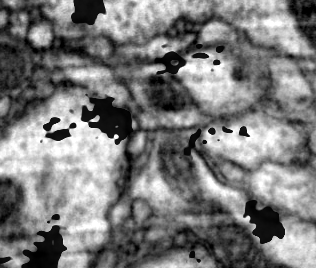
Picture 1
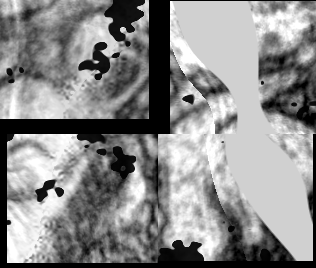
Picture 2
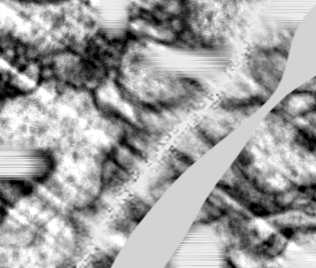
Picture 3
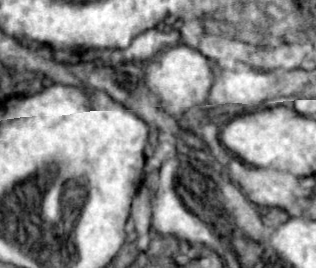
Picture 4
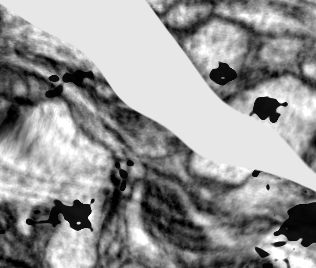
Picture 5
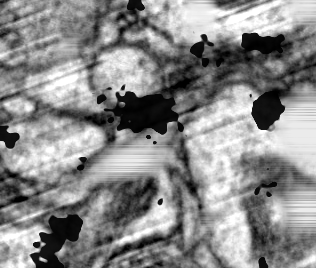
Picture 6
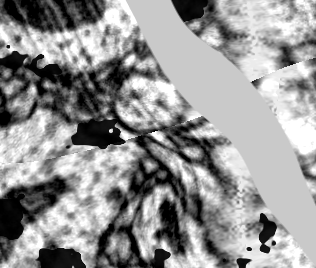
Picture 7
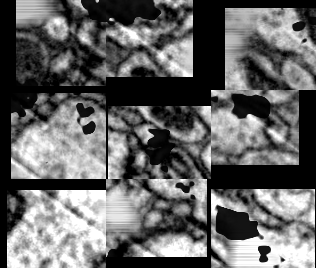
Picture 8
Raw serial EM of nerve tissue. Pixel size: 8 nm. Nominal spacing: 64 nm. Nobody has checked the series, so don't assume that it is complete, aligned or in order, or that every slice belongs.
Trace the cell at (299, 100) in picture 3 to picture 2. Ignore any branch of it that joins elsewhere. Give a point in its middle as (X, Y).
(0, 60)

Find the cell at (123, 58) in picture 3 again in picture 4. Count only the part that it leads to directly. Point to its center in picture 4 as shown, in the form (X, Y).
(181, 79)

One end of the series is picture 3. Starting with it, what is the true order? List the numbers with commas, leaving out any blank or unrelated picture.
3, 7, 6, 4, 5, 2, 1, 8

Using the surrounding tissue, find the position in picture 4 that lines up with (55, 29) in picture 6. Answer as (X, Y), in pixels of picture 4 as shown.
(245, 31)

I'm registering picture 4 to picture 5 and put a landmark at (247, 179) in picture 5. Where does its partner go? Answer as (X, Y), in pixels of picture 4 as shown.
(271, 162)

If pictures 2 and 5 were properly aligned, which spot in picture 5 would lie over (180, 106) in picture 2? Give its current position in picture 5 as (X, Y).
(104, 132)

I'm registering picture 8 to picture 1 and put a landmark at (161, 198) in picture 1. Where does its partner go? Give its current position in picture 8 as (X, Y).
(157, 186)

